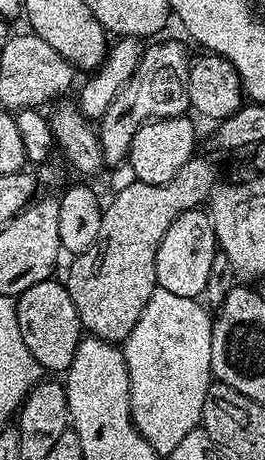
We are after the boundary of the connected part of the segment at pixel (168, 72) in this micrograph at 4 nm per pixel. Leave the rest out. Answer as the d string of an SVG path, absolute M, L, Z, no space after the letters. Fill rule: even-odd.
M157 42L145 46L145 52L135 70L135 76L127 80L127 84L111 102L111 108L99 119L99 137L101 140L101 157L106 163L117 166L126 161L131 148L131 140L135 140L135 132L144 122L151 122L155 118L180 118L190 109L189 105L189 68L191 57L185 51L181 42Z

